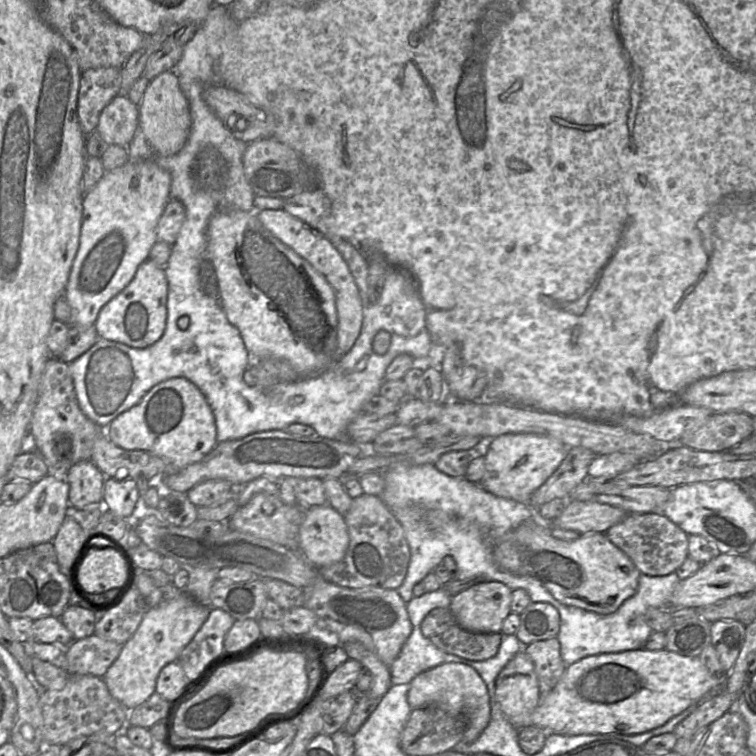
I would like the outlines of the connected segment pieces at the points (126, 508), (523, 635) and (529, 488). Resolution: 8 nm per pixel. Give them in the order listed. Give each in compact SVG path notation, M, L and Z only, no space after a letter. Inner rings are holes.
M107 478L104 482L102 505L118 517L133 521L139 498L136 480Z
M531 602L520 613L520 625L515 634L525 647L532 642L555 638L559 630L558 610L548 602Z
M508 433L492 438L485 455L485 474L480 486L487 492L502 498L528 503L532 494L538 490L555 472L566 457L568 448L558 439L539 434Z

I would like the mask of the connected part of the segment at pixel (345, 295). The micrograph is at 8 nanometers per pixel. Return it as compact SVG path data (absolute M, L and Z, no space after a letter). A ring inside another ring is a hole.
M283 209L258 211L261 223L282 243L294 250L320 272L331 285L336 300L338 316L337 348L335 363L346 355L358 339L363 321L362 299L358 287L342 255L319 231L311 228L305 222L290 215Z

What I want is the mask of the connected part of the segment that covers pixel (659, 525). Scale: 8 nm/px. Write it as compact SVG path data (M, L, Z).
M661 512L628 514L621 522L610 527L605 535L632 560L641 573L649 576L664 576L675 572L688 557L688 535Z

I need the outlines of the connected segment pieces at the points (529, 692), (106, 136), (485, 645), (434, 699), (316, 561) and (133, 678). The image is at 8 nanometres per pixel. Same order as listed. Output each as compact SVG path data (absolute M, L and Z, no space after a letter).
M524 649L499 673L495 696L516 729L530 725L531 714L540 703L540 690L533 661Z
M117 95L103 108L95 130L106 144L130 144L138 128L138 106L126 95Z
M448 608L432 610L422 621L421 631L440 650L473 661L497 654L501 633L473 633L462 628Z
M444 663L418 674L410 683L407 700L411 709L436 706L445 712L462 717L465 721L463 741L476 740L491 718L490 697L479 673L466 664Z
M329 504L306 510L298 529L298 548L314 567L341 561L349 546L344 517Z
M182 591L181 595L172 601L163 601L149 607L133 636L122 646L117 659L109 667L103 680L110 694L122 703L128 710L143 704L156 691L156 682L160 671L171 662L176 662L184 647L192 640L197 631L207 620L211 606L204 606Z

